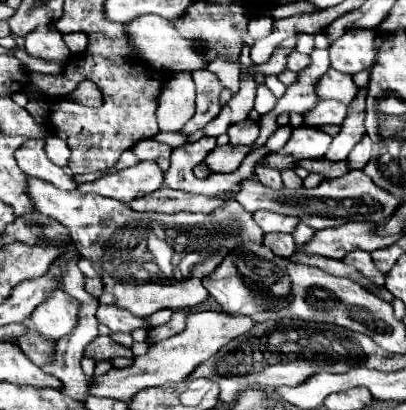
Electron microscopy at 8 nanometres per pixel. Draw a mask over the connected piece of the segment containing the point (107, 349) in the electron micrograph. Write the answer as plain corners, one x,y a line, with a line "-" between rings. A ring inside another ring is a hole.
98,335
98,337
86,347
84,355
90,357
90,359
94,359
96,363
98,363
98,361
104,361
104,359
114,359
114,357
130,357
130,359
134,357
128,347
118,345
118,343
114,343
110,337
102,337
102,335

